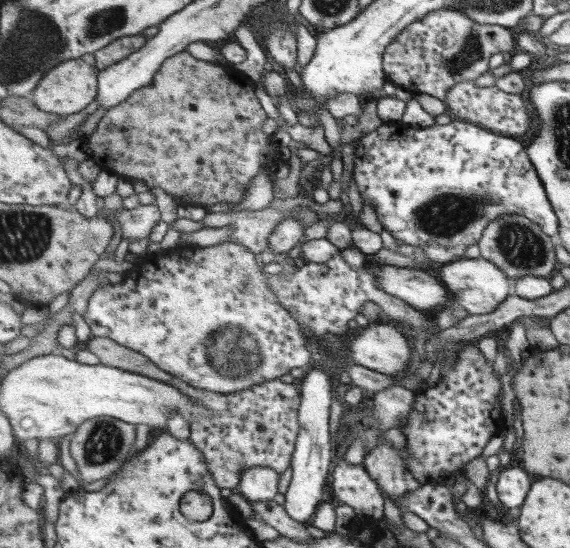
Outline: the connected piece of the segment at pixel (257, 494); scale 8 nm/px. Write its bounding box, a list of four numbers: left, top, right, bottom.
[238,467,282,504]

